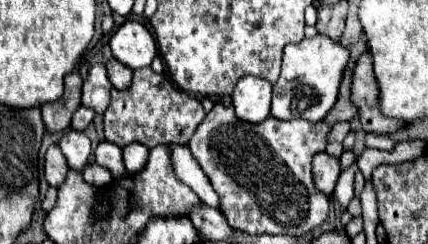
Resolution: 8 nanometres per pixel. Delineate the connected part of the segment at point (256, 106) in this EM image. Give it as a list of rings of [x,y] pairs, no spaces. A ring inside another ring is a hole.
[[[243,77],[233,91],[235,115],[247,123],[261,123],[269,117],[271,85],[259,77]]]

